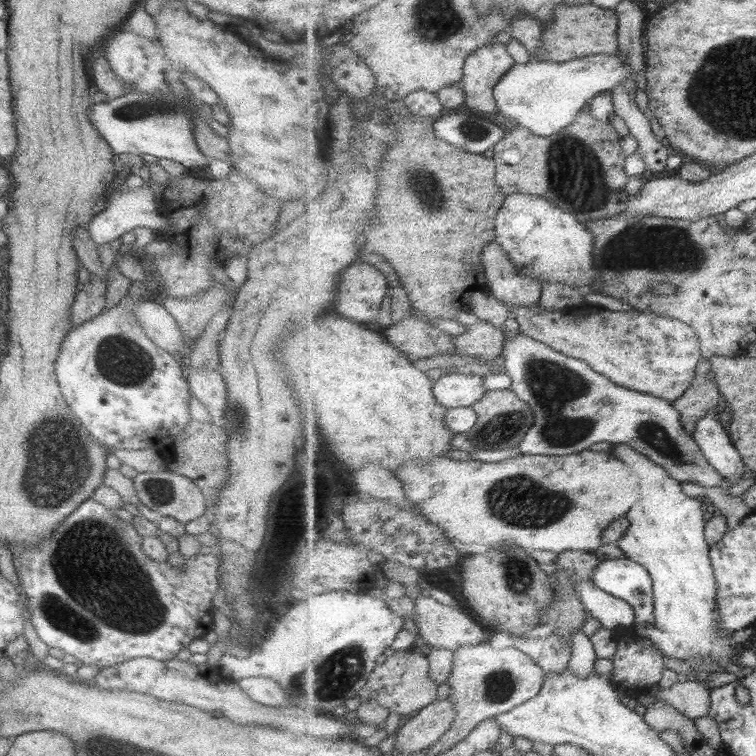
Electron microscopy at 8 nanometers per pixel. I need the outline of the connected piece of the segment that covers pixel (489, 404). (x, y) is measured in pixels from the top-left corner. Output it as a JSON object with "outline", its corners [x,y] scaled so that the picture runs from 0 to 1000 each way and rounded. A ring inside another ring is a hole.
{"outline":[[[676,513],[647,516],[634,532],[626,534],[631,545],[631,561],[616,574],[626,590],[636,595],[681,593],[694,582],[705,566],[706,550],[702,536],[689,529]]]}

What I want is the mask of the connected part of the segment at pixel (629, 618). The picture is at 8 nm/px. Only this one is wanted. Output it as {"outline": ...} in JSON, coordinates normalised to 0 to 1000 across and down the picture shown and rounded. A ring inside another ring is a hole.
{"outline":[[[767,769],[762,779],[775,807],[808,836],[812,836],[813,831],[836,828],[840,823],[841,811],[832,796],[792,779],[784,769]]]}

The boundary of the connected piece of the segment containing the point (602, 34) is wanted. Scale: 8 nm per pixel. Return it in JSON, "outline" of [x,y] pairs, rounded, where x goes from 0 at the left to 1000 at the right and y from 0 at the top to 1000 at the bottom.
{"outline":[[[787,5],[774,8],[742,8],[734,16],[734,32],[721,40],[718,61],[713,71],[702,71],[701,79],[750,82],[779,73],[816,73],[819,69],[819,24],[815,12],[792,11]]]}

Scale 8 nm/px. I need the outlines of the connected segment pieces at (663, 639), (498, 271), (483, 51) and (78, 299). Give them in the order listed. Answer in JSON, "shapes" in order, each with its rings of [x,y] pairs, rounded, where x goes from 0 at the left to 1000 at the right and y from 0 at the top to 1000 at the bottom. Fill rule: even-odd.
{"shapes":[[[[811,587],[806,597],[833,616],[845,631],[845,661],[827,683],[832,684],[835,693],[816,721],[827,729],[827,735],[853,749],[862,761],[866,821],[856,832],[857,841],[877,865],[914,876],[917,889],[922,889],[927,897],[943,897],[946,894],[943,889],[959,889],[959,882],[954,882],[948,876],[951,873],[956,878],[974,876],[976,864],[974,851],[970,849],[970,839],[958,839],[948,829],[952,799],[947,794],[950,788],[947,753],[938,737],[940,724],[933,714],[933,683],[930,683],[935,667],[930,660],[909,656],[901,646],[901,636],[893,635],[882,620],[864,611],[858,603],[843,598],[832,587]],[[933,870],[946,870],[946,877],[938,877]]],[[[656,317],[649,320],[639,336],[636,336],[636,344],[639,344],[639,352],[642,353],[642,365],[646,373],[647,385],[661,397],[669,406],[687,407],[687,405],[705,405],[705,402],[713,402],[716,397],[716,386],[718,386],[718,378],[714,378],[716,370],[713,368],[700,368],[700,365],[692,365],[681,349],[673,344],[673,336],[665,331],[665,325]]],[[[656,53],[627,67],[616,79],[610,107],[616,123],[616,140],[647,152],[660,149],[655,118],[681,85],[671,58]]],[[[120,364],[118,372],[103,381],[93,413],[95,431],[104,431],[112,423],[126,421],[136,410],[136,394],[142,381],[139,376],[139,369]]]]}

